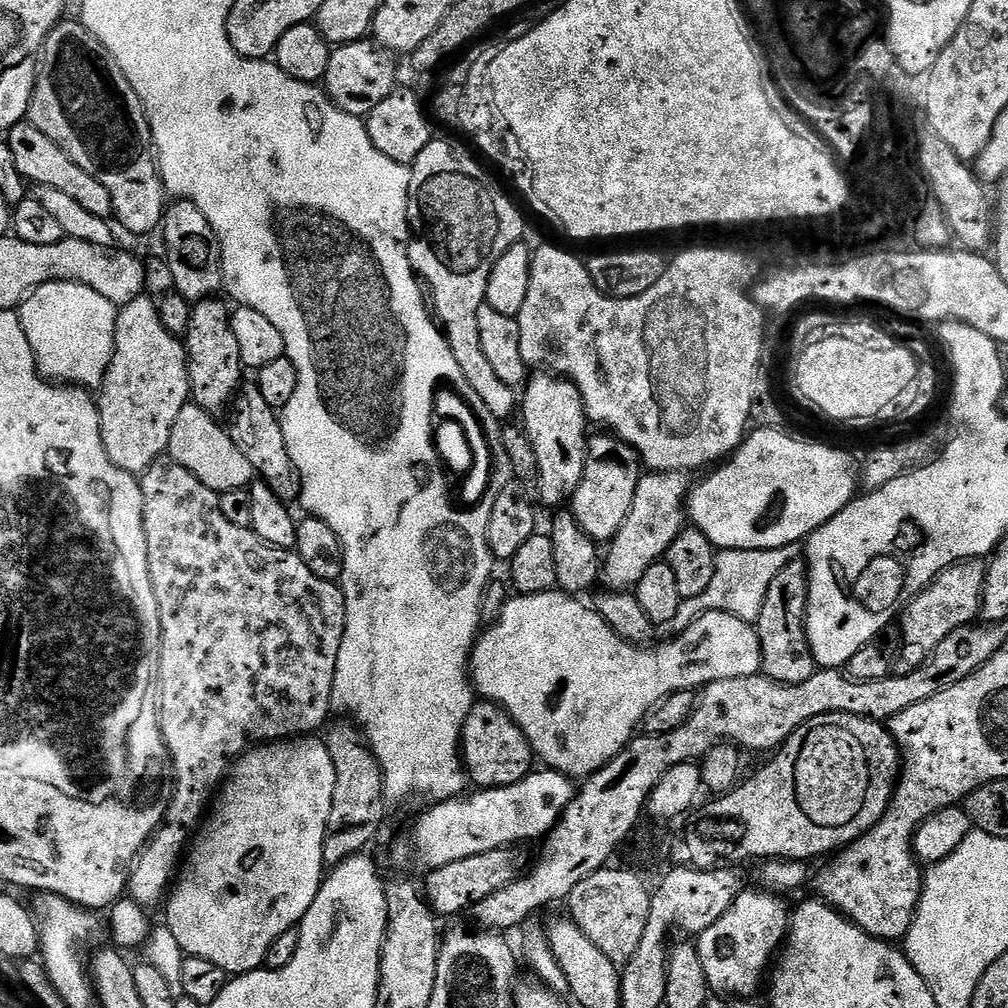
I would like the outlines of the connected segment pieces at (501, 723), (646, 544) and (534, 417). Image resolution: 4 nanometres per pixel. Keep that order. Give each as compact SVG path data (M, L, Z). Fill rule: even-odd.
M487 698L473 704L460 739L466 776L480 788L501 788L518 782L533 771L534 753L526 734L501 704Z
M654 472L641 475L638 490L634 490L634 506L630 506L630 514L626 514L626 522L622 522L622 530L607 545L606 555L602 560L602 580L612 590L632 590L638 582L642 582L642 574L650 570L661 558L667 557L668 547L680 537L686 527L686 501L690 496L689 473L686 472Z
M540 370L527 381L523 389L522 416L523 412L522 427L534 446L534 456L538 458L539 503L544 503L551 510L559 509L567 505L578 490L578 482L582 482L588 461L590 421L584 409L584 398L571 380Z

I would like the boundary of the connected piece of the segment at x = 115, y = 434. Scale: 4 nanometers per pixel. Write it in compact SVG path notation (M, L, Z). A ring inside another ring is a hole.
M145 294L134 298L134 302L123 305L116 318L116 341L112 362L98 392L100 429L106 454L110 454L110 458L119 468L133 474L144 473L152 463L167 453L170 430L178 414L182 414L182 406L190 403L191 391L185 341L164 325L157 301L151 295Z

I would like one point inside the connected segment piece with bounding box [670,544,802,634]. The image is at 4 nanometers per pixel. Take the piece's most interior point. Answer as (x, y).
(741, 577)

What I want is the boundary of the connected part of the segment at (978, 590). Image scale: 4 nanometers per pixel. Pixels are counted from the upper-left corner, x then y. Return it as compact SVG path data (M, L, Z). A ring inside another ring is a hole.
M979 559L965 560L963 564L954 564L940 573L938 579L924 592L909 602L903 609L904 628L902 640L912 648L931 650L954 630L963 624L973 623L980 616L980 601L984 598L984 574L986 568Z

